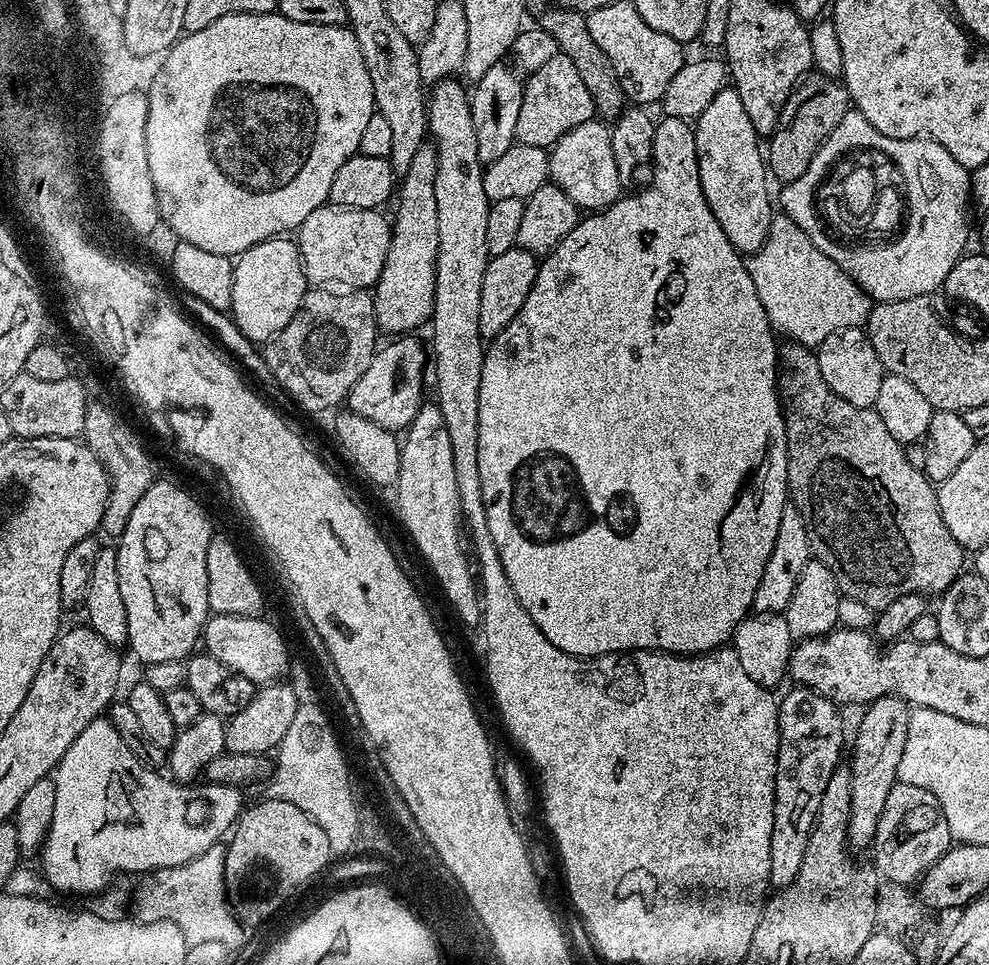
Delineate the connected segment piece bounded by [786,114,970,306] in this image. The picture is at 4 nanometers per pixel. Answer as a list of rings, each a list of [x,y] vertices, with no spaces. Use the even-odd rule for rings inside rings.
[[[858,114],[849,115],[846,122],[842,122],[842,130],[834,134],[834,140],[822,154],[820,161],[814,166],[813,173],[798,187],[791,189],[787,193],[788,209],[787,215],[796,224],[800,224],[802,230],[809,235],[809,238],[816,243],[834,262],[838,264],[857,283],[871,296],[877,305],[893,304],[894,302],[906,302],[910,298],[927,296],[935,293],[940,284],[950,274],[950,266],[960,259],[964,244],[964,239],[968,236],[968,216],[970,220],[970,193],[968,191],[968,173],[965,165],[953,158],[946,149],[938,146],[933,140],[899,140],[898,138],[886,138],[886,134],[878,134],[874,126],[866,123]],[[867,147],[877,147],[885,151],[887,155],[892,155],[893,159],[900,164],[903,178],[906,178],[908,189],[912,196],[913,213],[912,228],[908,228],[908,236],[904,236],[904,243],[896,252],[875,252],[868,256],[867,253],[853,254],[838,250],[835,244],[827,240],[826,234],[819,227],[819,216],[817,216],[815,191],[818,184],[822,182],[822,177],[826,174],[829,167],[836,168],[834,159],[841,157],[842,154],[849,153],[854,149],[866,149]],[[916,151],[928,152],[928,168],[920,168],[920,160],[916,157]]]

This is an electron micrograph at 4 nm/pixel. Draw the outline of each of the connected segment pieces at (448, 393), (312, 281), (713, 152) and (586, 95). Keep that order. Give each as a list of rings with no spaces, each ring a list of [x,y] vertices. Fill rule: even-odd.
[[[449,78],[431,85],[420,111],[420,127],[423,143],[433,158],[431,190],[440,255],[440,285],[434,321],[440,400],[444,403],[447,427],[454,437],[455,455],[461,465],[471,465],[476,430],[476,387],[482,351],[476,311],[478,286],[486,263],[484,221],[489,205],[484,199],[482,173],[478,170],[478,162],[474,162],[470,96],[458,80]]]
[[[335,202],[315,208],[298,233],[302,266],[306,270],[309,285],[345,284],[348,290],[371,289],[378,270],[382,270],[382,258],[388,245],[388,221],[383,215],[379,216],[380,214],[374,208],[347,208]]]
[[[729,86],[695,117],[696,128],[692,132],[694,154],[694,188],[700,191],[699,203],[712,215],[712,221],[733,242],[752,240],[766,228],[768,208],[764,205],[764,176],[766,180],[766,156],[762,145],[754,138],[754,126],[742,110],[742,98],[735,87]]]
[[[560,52],[524,80],[522,106],[515,110],[511,119],[512,144],[518,148],[559,149],[565,140],[589,123],[588,112],[593,106],[590,90],[586,90],[578,66]]]

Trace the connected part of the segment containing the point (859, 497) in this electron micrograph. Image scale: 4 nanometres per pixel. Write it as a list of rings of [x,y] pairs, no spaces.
[[[775,329],[772,337],[772,366],[774,369],[774,395],[780,414],[780,425],[784,431],[784,453],[786,454],[786,482],[788,483],[788,498],[794,519],[802,530],[802,534],[808,540],[808,550],[812,553],[812,559],[817,564],[826,566],[833,574],[840,587],[840,595],[847,603],[857,604],[863,608],[883,610],[892,602],[907,597],[909,594],[920,595],[927,605],[939,605],[947,597],[948,593],[965,579],[973,567],[973,553],[968,551],[962,542],[954,538],[950,526],[944,517],[944,511],[940,506],[940,498],[937,489],[933,488],[924,477],[923,471],[910,466],[906,458],[905,445],[898,443],[882,426],[882,418],[873,410],[871,404],[858,404],[850,402],[839,392],[830,386],[830,382],[822,374],[822,370],[816,361],[814,348],[806,345],[797,337],[787,334],[785,331]]]

